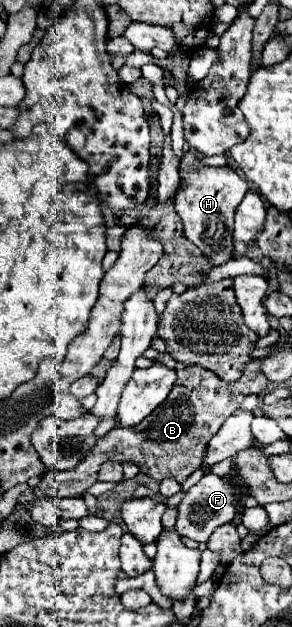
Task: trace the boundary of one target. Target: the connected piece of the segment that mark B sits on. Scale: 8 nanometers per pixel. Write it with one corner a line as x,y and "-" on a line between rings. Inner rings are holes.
257,358
245,366
245,372
235,386
243,394
233,394
227,382
221,382
213,372
201,366
187,366
179,370
173,392
169,392
165,404
161,404
161,408
157,408
153,416
147,416
141,424
133,428
113,428
105,438
101,438
93,446
89,456
77,468
67,470
67,472
45,472
41,482
33,488
31,500
19,502
17,506
31,510
35,500
39,500
43,494
51,498
81,496
95,482
99,466
107,460
133,462
135,466
139,466
143,474
147,474
149,478
157,482
165,478
175,478
177,482
183,482
193,470
201,466
201,458
205,454
207,442
217,434
223,420
229,418
237,410
245,394
259,394
261,388
267,388
269,380
261,372
261,362
263,358

